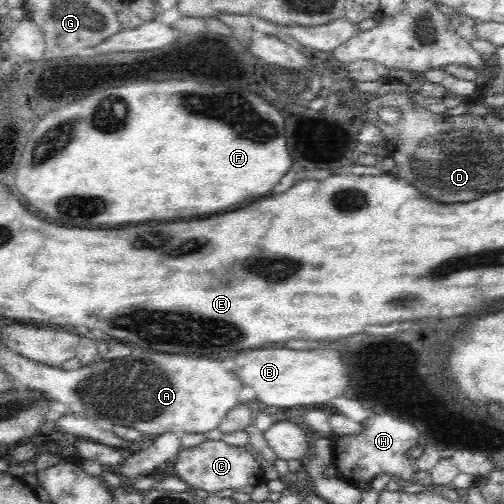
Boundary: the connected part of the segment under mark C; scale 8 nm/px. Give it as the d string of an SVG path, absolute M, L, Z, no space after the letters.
M224 439L208 440L190 450L181 450L175 461L175 474L178 475L191 490L200 488L206 492L218 490L241 491L244 486L256 486L264 481L263 468L254 460L252 454L244 446L228 445Z

